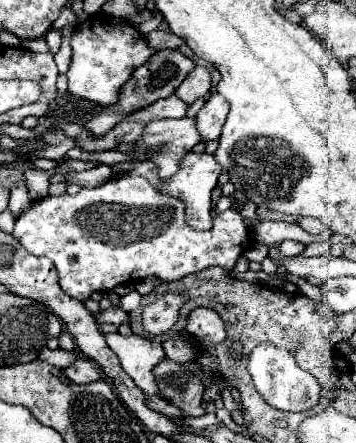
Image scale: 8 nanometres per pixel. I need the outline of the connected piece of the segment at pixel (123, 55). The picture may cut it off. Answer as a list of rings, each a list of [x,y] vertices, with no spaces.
[[[103,12],[89,16],[89,20],[77,26],[71,40],[71,48],[73,48],[73,60],[67,70],[69,92],[91,104],[101,106],[117,102],[119,90],[129,80],[133,70],[145,64],[149,56],[155,52],[153,48],[149,48],[145,36],[141,36],[135,26],[131,26],[123,18],[113,18]]]

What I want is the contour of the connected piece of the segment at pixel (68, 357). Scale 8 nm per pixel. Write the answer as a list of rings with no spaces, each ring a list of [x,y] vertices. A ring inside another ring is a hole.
[[[45,348],[45,350],[41,352],[41,360],[53,362],[53,364],[59,366],[59,368],[67,368],[67,366],[71,366],[71,362],[75,362],[77,358],[79,358],[77,352],[69,352],[69,350],[61,350],[61,348],[57,348],[57,350],[49,350],[49,348]]]

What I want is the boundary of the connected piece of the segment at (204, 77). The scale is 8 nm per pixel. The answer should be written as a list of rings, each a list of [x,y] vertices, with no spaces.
[[[195,66],[193,72],[189,72],[189,76],[177,88],[177,96],[181,96],[181,100],[187,100],[187,104],[193,104],[197,98],[207,96],[209,90],[211,90],[211,72],[205,66]]]

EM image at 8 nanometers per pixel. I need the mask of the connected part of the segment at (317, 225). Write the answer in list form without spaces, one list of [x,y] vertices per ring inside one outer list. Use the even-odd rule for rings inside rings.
[[[301,218],[299,220],[299,226],[309,232],[309,234],[321,234],[325,230],[325,224],[321,224],[321,220],[315,220],[315,218]]]

